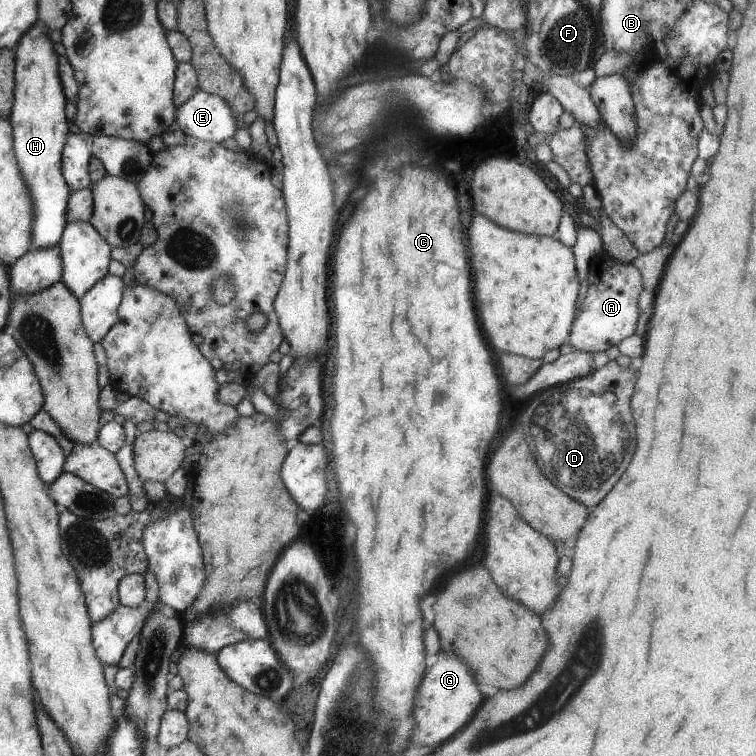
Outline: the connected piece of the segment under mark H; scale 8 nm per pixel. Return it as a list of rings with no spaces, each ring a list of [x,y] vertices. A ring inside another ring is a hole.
[[[36,22],[21,34],[14,50],[13,104],[8,116],[12,128],[15,162],[33,204],[30,250],[58,244],[65,228],[65,206],[69,189],[61,176],[61,151],[69,134],[65,118],[66,98],[57,74],[58,55],[49,40],[50,29]]]

